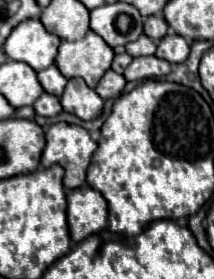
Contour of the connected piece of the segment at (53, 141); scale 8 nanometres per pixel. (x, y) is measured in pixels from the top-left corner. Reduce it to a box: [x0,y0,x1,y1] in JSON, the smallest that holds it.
[41,124,97,190]

